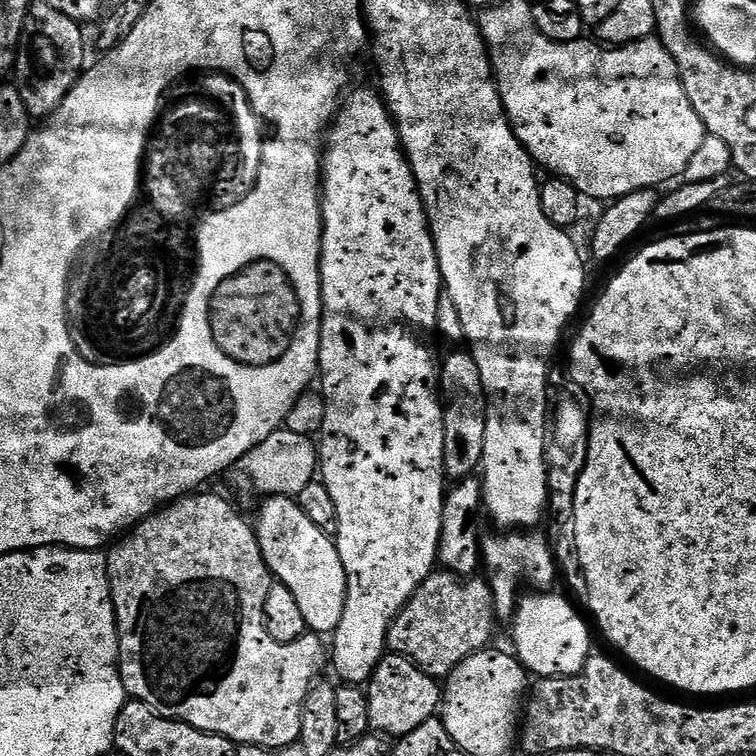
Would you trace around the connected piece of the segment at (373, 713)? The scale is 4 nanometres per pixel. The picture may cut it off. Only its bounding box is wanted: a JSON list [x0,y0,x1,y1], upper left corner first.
[366,654,441,738]

